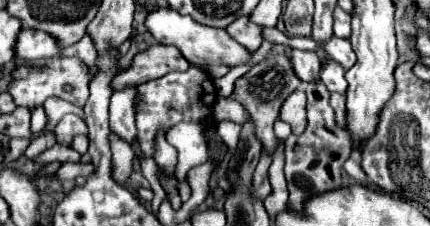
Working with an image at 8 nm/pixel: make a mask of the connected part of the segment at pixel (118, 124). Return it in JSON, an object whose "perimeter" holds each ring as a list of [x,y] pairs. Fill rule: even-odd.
{"perimeter":[[[122,88],[116,90],[110,100],[110,128],[130,144],[136,138],[134,116],[136,116],[138,98],[140,94],[136,88]]]}

